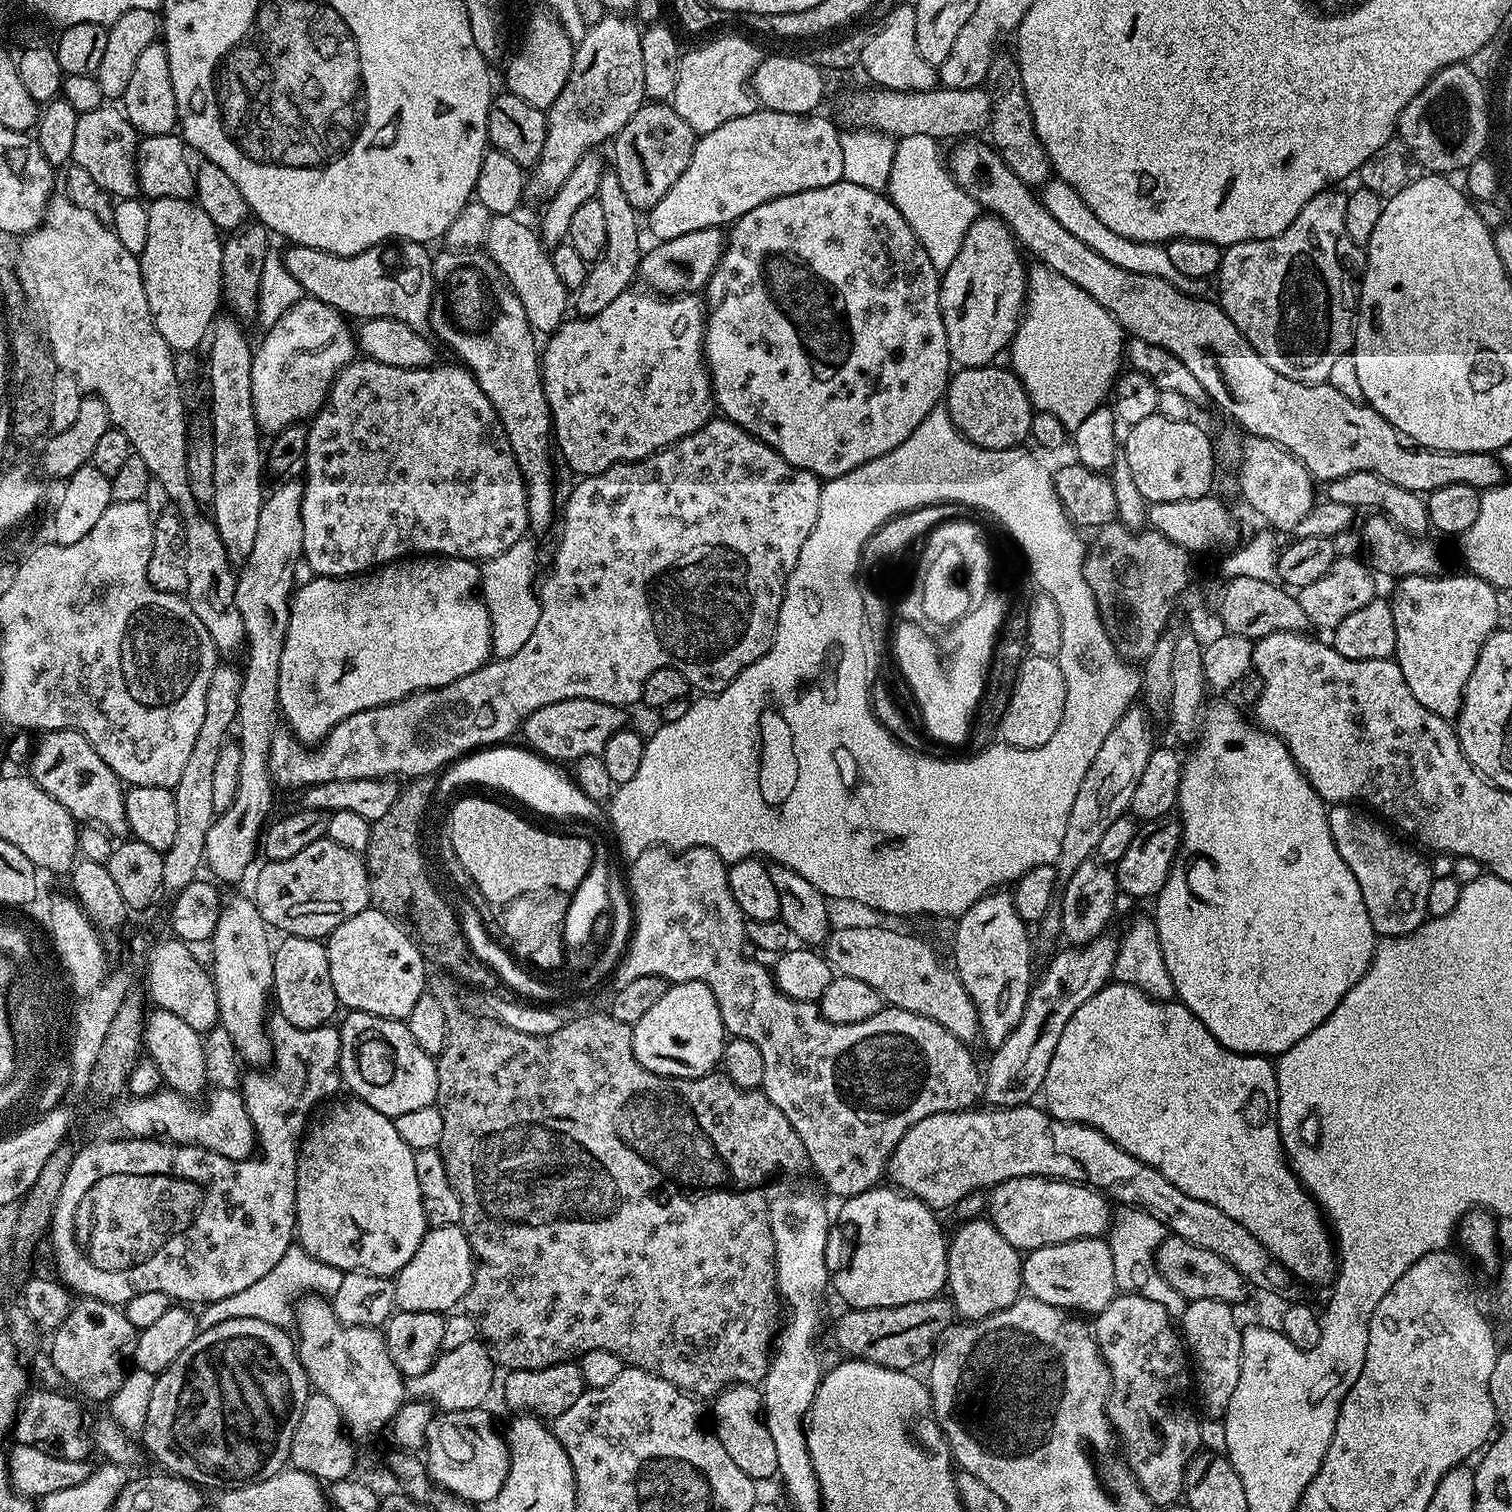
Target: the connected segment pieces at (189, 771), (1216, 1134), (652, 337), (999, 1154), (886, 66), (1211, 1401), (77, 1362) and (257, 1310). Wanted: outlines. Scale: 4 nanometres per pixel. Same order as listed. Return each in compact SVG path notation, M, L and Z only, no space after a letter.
M221 663L210 674L210 686L206 690L206 715L202 717L202 726L198 729L198 738L194 738L194 747L190 749L190 759L182 769L182 778L178 778L175 788L172 789L174 806L176 807L176 836L162 855L162 882L163 891L175 894L190 882L198 879L204 864L206 850L206 834L210 830L213 820L217 817L212 800L212 784L214 769L220 757L220 751L229 739L228 731L233 731L236 715L238 714L238 694L242 690L242 672L239 667Z
M1115 982L1105 984L1102 990L1098 990L1098 994L1094 994L1094 998L1082 1002L1082 1006L1074 1010L1074 1018L1066 1022L1066 1030L1062 1030L1062 1038L1058 1038L1058 1046L1054 1050L1054 1058L1050 1058L1050 1070L1046 1070L1046 1082L1042 1089L1042 1104L1049 1116L1053 1116L1055 1120L1085 1124L1088 1128L1098 1130L1123 1152L1158 1170L1190 1198L1210 1202L1210 1206L1218 1206L1222 1214L1230 1214L1234 1222L1246 1226L1246 1230L1250 1230L1250 1234L1254 1234L1254 1238L1258 1238L1264 1249L1299 1283L1301 1280L1304 1284L1324 1284L1335 1274L1336 1268L1338 1269L1338 1252L1319 1204L1301 1184L1288 1162L1288 1157L1284 1155L1284 1143L1280 1140L1280 1127L1276 1121L1279 1098L1276 1070L1269 1057L1245 1056L1243 1052L1231 1052L1208 1033L1202 1021L1184 1004L1152 1000L1134 986Z
M629 290L618 294L606 310L602 310L593 316L583 318L565 319L564 323L543 341L542 355L540 358L540 377L544 383L544 393L546 402L552 411L552 430L554 433L554 444L564 455L564 460L573 468L580 472L581 477L593 476L599 472L605 472L610 466L615 464L627 464L629 460L641 460L650 454L654 454L663 448L669 448L675 440L686 438L694 434L700 428L706 426L708 420L714 416L714 397L712 394L712 381L710 373L706 367L704 358L704 330L706 327L706 304L699 295L685 294L683 296L670 296L665 298L660 294L653 294L651 291L636 292Z
M984 1106L981 1109L981 1112L961 1110L930 1114L922 1118L922 1122L906 1130L906 1134L892 1151L892 1157L889 1158L886 1169L887 1179L892 1179L893 1181L889 1181L899 1191L918 1198L928 1208L952 1210L959 1200L966 1198L971 1192L991 1190L1010 1178L1016 1178L1016 1118L1040 1118L1043 1109L1038 1106L1019 1108Z
M915 3L900 4L884 20L884 25L875 33L869 35L866 46L862 46L862 58L859 67L864 68L871 83L878 88L889 88L899 92L925 92L937 87L937 65L926 62L922 54L918 54L918 37L915 30L918 27Z
M1210 1298L1190 1300L1178 1317L1182 1339L1194 1365L1194 1392L1200 1395L1209 1417L1220 1418L1228 1411L1242 1362L1242 1328L1236 1325L1233 1305Z
M80 1298L73 1303L66 1322L51 1333L50 1355L66 1384L73 1384L82 1395L92 1400L108 1402L122 1386L126 1375L124 1356L126 1360L126 1353L133 1347L137 1335L137 1329L130 1326L117 1305Z
M293 1242L278 1260L278 1265L265 1277L229 1298L205 1305L197 1315L197 1327L206 1330L234 1318L258 1318L259 1321L270 1322L276 1328L287 1329L295 1321L295 1305L300 1296L314 1293L330 1298L341 1286L343 1276L339 1268L321 1262L298 1242Z

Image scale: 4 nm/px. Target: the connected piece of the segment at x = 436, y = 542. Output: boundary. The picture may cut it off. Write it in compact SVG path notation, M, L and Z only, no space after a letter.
M357 358L352 363L336 375L332 388L328 391L328 403L320 409L318 413L318 421L320 420L320 456L324 460L328 460L328 472L332 475L332 480L315 480L314 477L303 477L304 497L302 498L302 557L310 564L310 570L315 572L316 576L335 576L337 578L347 578L357 574L363 574L369 570L375 569L377 566L383 566L399 561L401 558L411 557L413 554L431 554L434 556L457 556L463 560L471 560L473 562L483 562L492 556L502 554L508 549L509 544L513 540L525 539L526 533L529 531L528 515L526 514L526 486L524 479L520 473L518 462L514 458L514 450L510 450L510 442L506 430L502 430L502 422L498 418L498 414L494 410L494 406L490 406L490 398L486 398L486 394L482 394L482 390L478 386L478 382L472 376L467 368L459 363L452 364L437 363L430 368L399 368L398 366L386 366L379 364L376 360L367 358Z

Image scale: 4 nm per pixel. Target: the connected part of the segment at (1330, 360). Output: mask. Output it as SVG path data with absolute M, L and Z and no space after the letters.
M1329 190L1314 194L1298 218L1282 230L1280 236L1265 240L1243 240L1224 248L1220 263L1220 297L1218 303L1224 313L1238 326L1238 330L1254 346L1269 366L1278 374L1294 378L1303 384L1323 384L1328 379L1333 363L1346 354L1354 344L1354 321L1358 315L1358 288L1348 277L1340 261L1340 240L1345 239L1346 202L1348 192Z

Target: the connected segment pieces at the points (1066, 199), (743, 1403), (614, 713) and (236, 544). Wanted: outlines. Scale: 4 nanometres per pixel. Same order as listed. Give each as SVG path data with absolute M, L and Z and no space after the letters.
M1058 178L1049 179L1042 189L1042 199L1046 210L1050 210L1050 214L1054 214L1054 218L1058 218L1058 222L1062 222L1062 226L1066 226L1066 230L1070 230L1070 234L1074 234L1079 240L1086 242L1086 246L1090 246L1095 252L1102 254L1102 258L1114 262L1114 266L1135 272L1154 274L1173 282L1181 279L1177 268L1170 263L1170 254L1164 244L1134 242L1130 238L1122 238L1122 234L1114 234L1114 230L1106 230L1106 226L1102 226L1102 222L1098 222L1098 218L1094 218L1094 210L1090 210L1090 206L1086 206L1086 202L1082 202L1082 198L1076 193L1074 186L1062 182Z
M734 1384L714 1398L712 1416L716 1419L714 1431L718 1442L722 1442L726 1454L738 1465L738 1470L752 1481L761 1482L778 1473L778 1450L770 1438L770 1430L764 1425L760 1407L760 1388L751 1384Z
M586 698L554 702L550 706L542 706L542 710L534 710L534 714L524 720L523 743L549 762L574 762L582 756L599 756L613 734L619 728L625 727L624 712L625 709L621 705Z
M220 314L217 315L216 319L212 322L212 331L210 333L210 343L207 345L208 348L208 414L210 423L212 425L212 441L214 442L214 498L210 505L210 518L216 523L216 529L222 540L222 546L226 554L228 555L229 561L233 565L243 565L244 559L250 554L250 549L254 547L254 537L258 530L258 514L262 510L264 505L264 498L266 495L266 487L264 488L264 476L266 477L266 460L262 455L262 444L260 448L260 439L262 439L262 433L260 428L256 424L254 418L254 392L250 390L250 366L252 365L252 353L254 351L253 345L248 345L248 336L244 333L245 326L236 316L232 314Z

